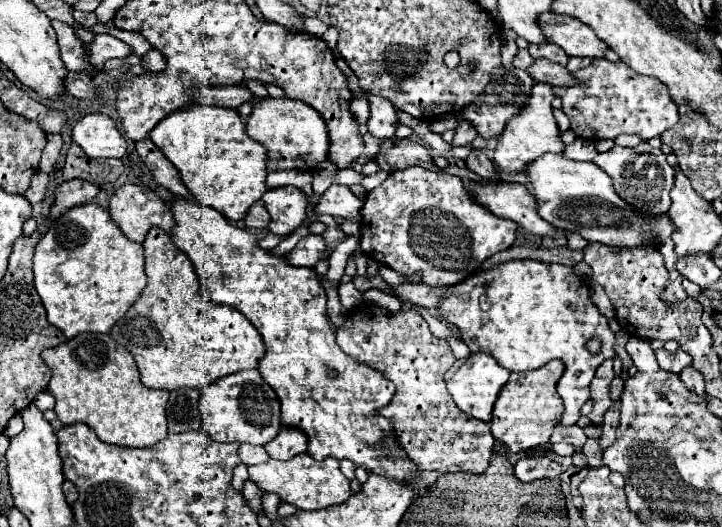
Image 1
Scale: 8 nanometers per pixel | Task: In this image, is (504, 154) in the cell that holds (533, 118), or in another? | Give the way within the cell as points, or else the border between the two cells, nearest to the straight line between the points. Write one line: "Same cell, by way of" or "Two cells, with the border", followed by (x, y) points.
Same cell, by way of (517, 137)

